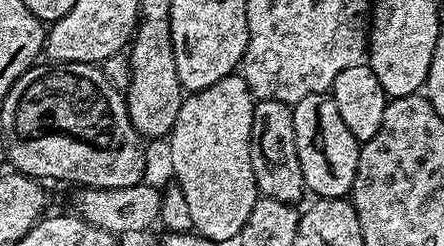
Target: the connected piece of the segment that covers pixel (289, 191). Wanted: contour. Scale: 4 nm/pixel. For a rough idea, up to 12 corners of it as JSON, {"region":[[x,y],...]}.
{"region":[[254,103],[249,153],[264,199],[306,195],[293,109]]}

